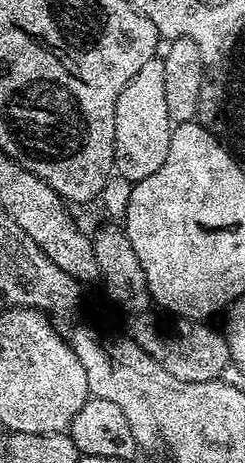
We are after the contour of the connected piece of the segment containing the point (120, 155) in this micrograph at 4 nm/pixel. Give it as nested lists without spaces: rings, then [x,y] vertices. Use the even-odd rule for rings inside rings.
[[[151,58],[125,84],[125,92],[117,96],[117,116],[115,117],[115,170],[118,177],[128,178],[131,183],[153,176],[169,152],[169,140],[173,123],[169,107],[165,104],[165,64],[162,58]]]

